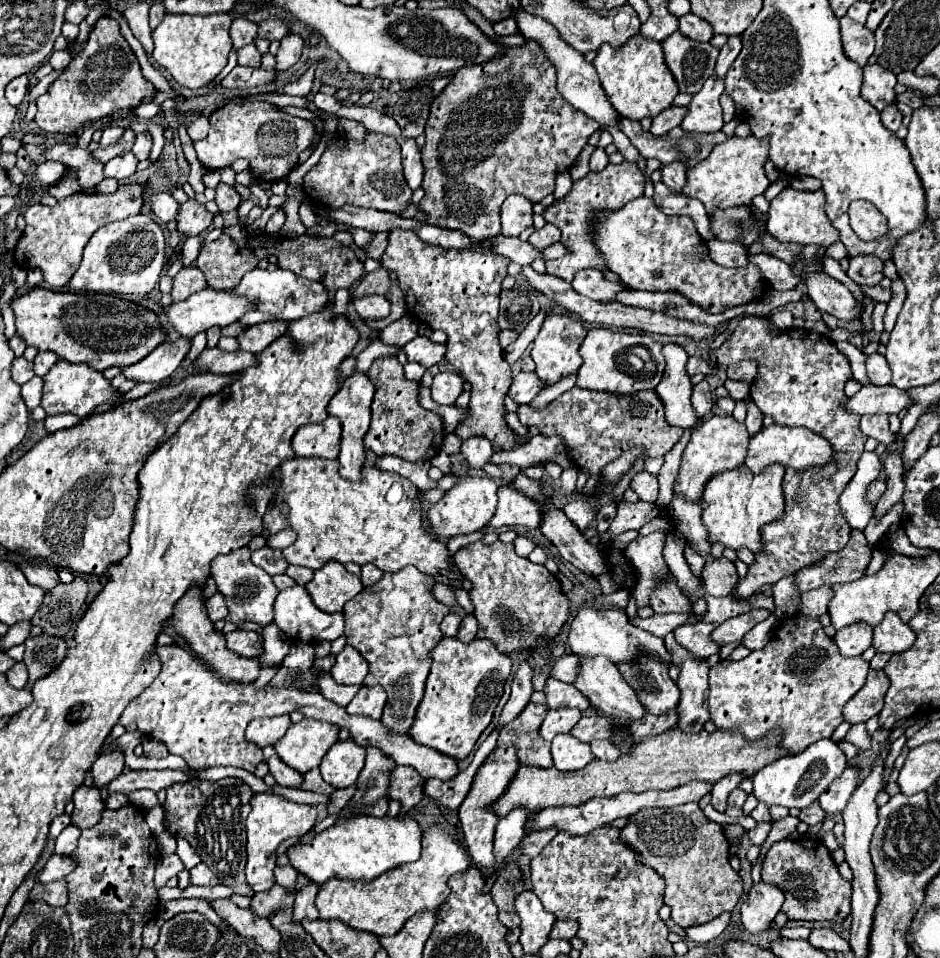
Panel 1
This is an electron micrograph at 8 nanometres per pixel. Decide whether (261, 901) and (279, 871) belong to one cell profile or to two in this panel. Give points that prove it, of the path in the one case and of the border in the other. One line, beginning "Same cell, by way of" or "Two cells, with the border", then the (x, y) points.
Two cells, with the border (275, 883), (281, 884), (282, 886), (285, 886), (287, 889), (293, 889), (293, 885), (296, 883), (297, 873)

